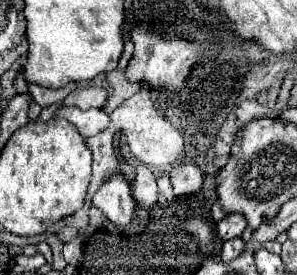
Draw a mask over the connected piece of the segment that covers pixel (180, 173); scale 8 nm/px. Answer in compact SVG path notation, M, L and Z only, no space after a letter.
M179 163L171 171L171 185L173 185L175 197L191 195L191 193L201 189L203 173L201 173L201 169L195 163Z

